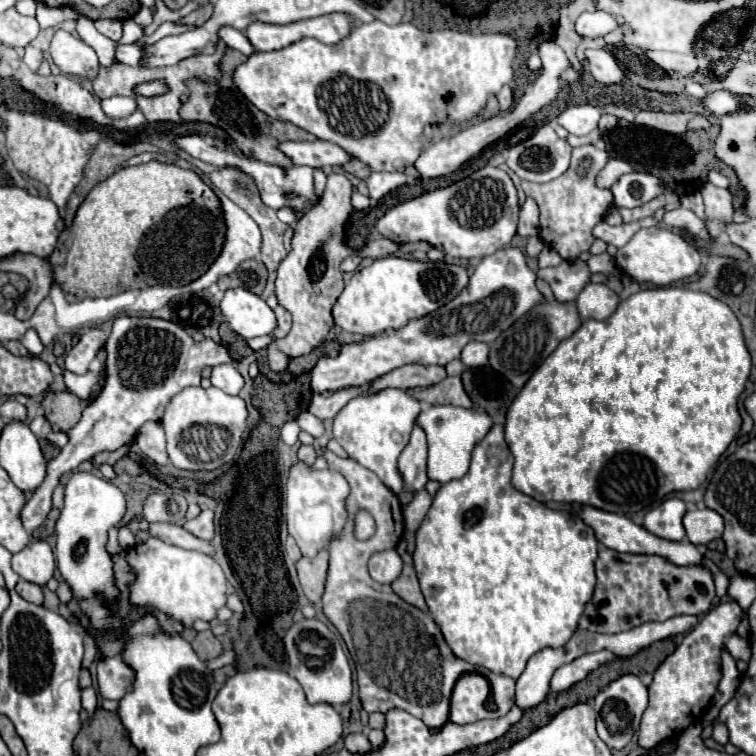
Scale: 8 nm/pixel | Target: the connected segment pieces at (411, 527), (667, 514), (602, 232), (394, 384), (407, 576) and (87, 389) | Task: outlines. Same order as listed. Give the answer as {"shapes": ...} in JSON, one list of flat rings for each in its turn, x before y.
{"shapes":[[[425,490,417,492,417,496,409,502,409,506,403,512,403,516,405,516,405,530,415,532,419,528,419,524,423,522,429,506,431,506,431,496]],[[667,498,657,508,649,510,643,518,643,528,651,534,665,538,665,540,683,540,683,514,685,514,685,502,679,498]],[[645,218,645,220,637,220,637,222,631,222,631,224,621,224,621,226,609,226,605,220,599,222,595,228,593,228,593,236,603,240,603,242,609,242,613,244,615,248,621,248,627,244,627,240,641,228,645,226,655,226,655,220,653,218]],[[407,364,401,368,395,368,393,372,375,378,369,388,361,396,371,396,375,392,381,392,383,388,399,388,399,390,409,390,409,388,429,388,439,384,445,378,445,368,443,366,419,366,419,364]],[[405,566,403,572,401,572,401,576,399,576,391,586,393,586,393,592,395,592,399,598,407,600,409,604,417,606,417,608,423,610,423,612,429,612,429,608,427,608,427,604,425,604,425,598,423,598,423,594,421,594,419,580,417,580,417,574,415,574,413,566]],[[65,370,63,376,65,376,65,390,79,396,81,400,87,400,91,396,93,388,101,382,101,374,91,372,91,370,85,376,77,376,77,374]]]}

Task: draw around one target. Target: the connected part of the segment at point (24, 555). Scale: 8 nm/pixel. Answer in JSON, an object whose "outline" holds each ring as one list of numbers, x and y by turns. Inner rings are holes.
{"outline":[[33,540,23,550,13,554,13,570,27,582,45,586,55,574,55,556,47,542]]}

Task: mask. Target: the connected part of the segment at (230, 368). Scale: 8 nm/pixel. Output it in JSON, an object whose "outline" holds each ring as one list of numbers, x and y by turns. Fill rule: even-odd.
{"outline":[[221,364,221,366,213,368,211,384,217,386,217,388,221,388,227,394,239,394,239,390,243,388,245,380,239,374,239,370,237,370,235,364]]}

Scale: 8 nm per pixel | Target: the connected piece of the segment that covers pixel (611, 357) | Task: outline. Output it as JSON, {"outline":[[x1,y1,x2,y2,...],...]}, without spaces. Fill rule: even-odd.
{"outline":[[683,284,641,290,621,300,617,310,607,320,585,320,579,330,573,336,565,338,555,348,555,352,535,370,531,380,523,386,523,390,509,406,505,440,511,454,515,456,513,486,539,502,581,502,631,518,641,516,651,508,651,500,663,500,673,490,695,490,705,482,709,468,719,460,719,456,727,450,731,440,741,430,743,420,737,408,737,400,745,390,749,374,751,356,745,346,741,324,731,308,727,308,727,304,715,300,713,296,707,296,707,292,689,290]]}

